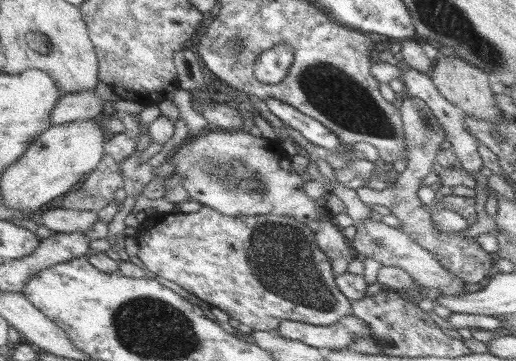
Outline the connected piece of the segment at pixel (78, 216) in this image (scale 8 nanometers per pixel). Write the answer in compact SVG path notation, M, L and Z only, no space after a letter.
M56 208L47 211L42 216L42 222L52 232L61 234L86 233L91 230L99 216L88 210L71 210Z

